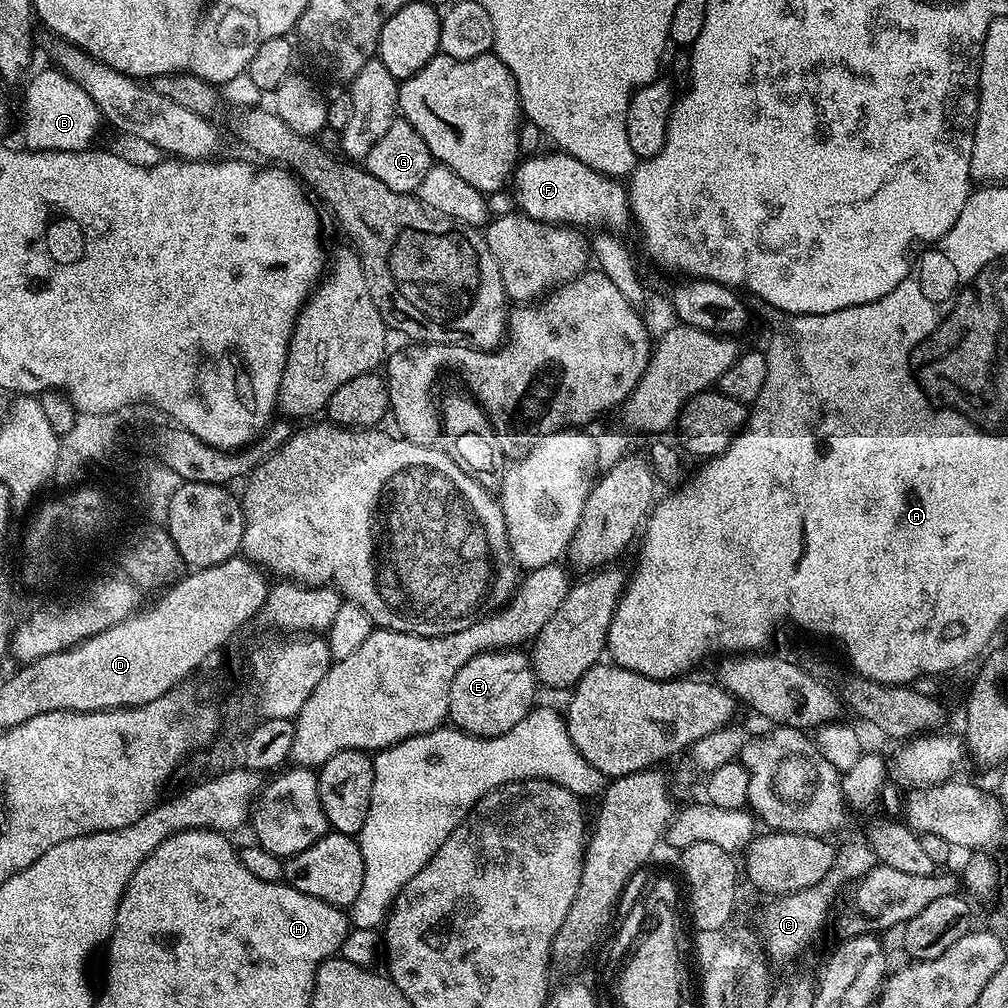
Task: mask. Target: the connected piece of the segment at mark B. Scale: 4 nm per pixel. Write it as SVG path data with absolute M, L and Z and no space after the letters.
M49 66L45 72L40 72L28 84L24 92L24 140L29 149L34 152L82 152L93 147L92 139L100 132L102 117L94 98L78 86L62 70Z

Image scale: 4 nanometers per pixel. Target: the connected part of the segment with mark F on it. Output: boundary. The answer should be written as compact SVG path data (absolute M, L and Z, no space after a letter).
M559 150L553 151L554 154L548 156L542 156L543 154L533 154L529 155L527 158L521 159L517 163L516 171L514 173L514 185L516 184L516 200L520 205L518 205L519 211L523 215L534 217L536 220L545 221L547 224L566 224L569 226L585 226L584 224L602 224L598 226L605 226L610 230L619 230L624 223L629 223L630 220L630 209L628 206L628 194L625 185L621 183L619 179L604 176L601 172L596 172L590 166L586 166L582 162L578 162L578 158L573 156L567 156L566 153Z

